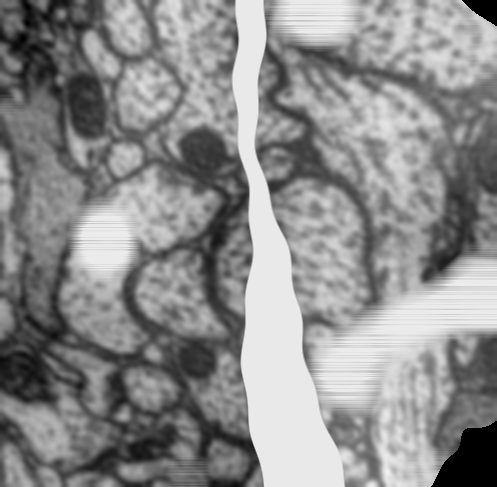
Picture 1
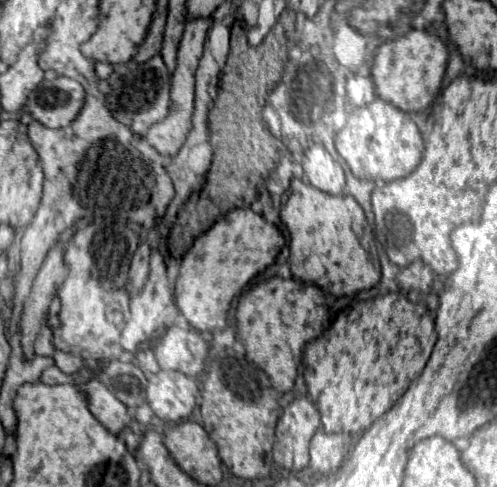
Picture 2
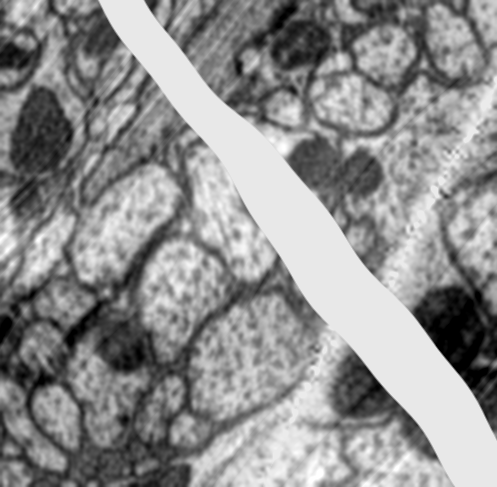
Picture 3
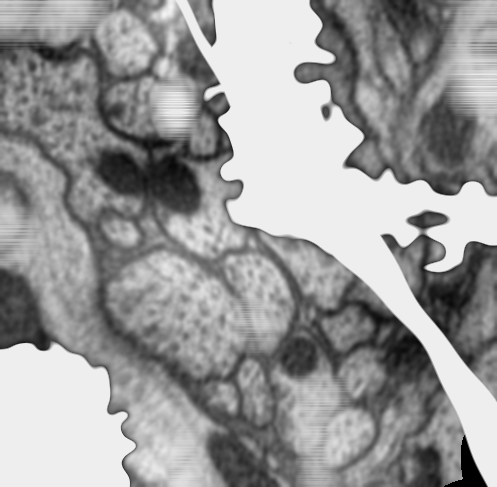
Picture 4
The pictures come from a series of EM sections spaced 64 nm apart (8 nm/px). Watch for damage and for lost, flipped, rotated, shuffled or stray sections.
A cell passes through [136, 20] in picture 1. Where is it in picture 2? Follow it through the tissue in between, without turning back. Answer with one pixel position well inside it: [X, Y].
[410, 71]

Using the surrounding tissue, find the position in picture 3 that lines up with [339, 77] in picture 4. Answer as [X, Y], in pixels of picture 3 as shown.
[153, 94]

